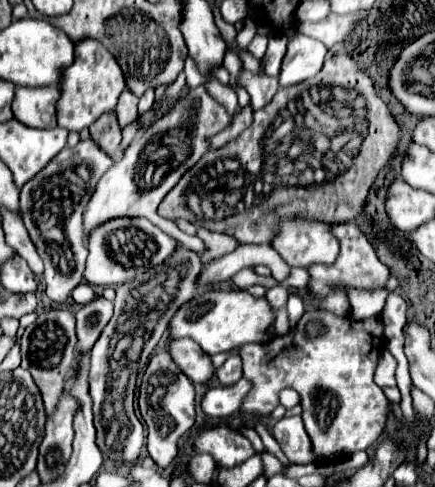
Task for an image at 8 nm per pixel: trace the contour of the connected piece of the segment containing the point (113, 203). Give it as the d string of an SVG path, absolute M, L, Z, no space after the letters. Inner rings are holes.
M203 87L189 91L189 95L183 101L179 101L179 105L171 113L167 113L163 119L147 127L143 135L125 149L123 159L119 159L101 177L83 215L85 241L91 229L97 229L99 225L115 217L145 217L171 235L180 245L201 256L206 250L201 239L197 235L191 236L181 231L174 222L159 217L157 207L159 207L159 201L177 185L183 173L191 169L209 151L207 137L217 135L221 129L225 129L239 111L240 108L233 116L230 116L225 111L225 107L219 105ZM157 157L159 157L159 167L157 167Z

